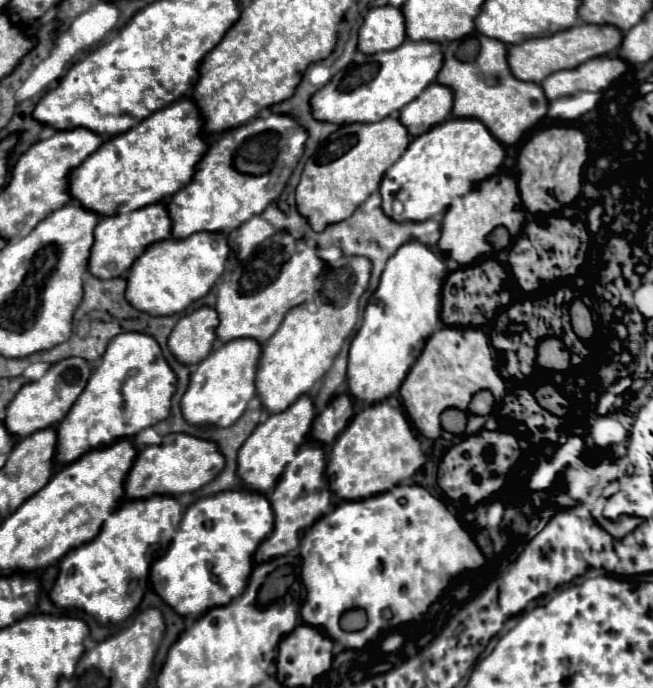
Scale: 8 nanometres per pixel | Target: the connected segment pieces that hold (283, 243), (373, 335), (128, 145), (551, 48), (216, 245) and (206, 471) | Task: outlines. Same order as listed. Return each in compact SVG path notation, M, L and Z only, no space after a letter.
M274 233L248 259L240 261L222 277L216 295L216 313L220 319L216 339L222 343L250 337L264 345L280 327L286 311L304 301L306 291L320 271L322 261L316 255L316 247L310 247L304 241L296 243L290 233Z
M408 241L390 257L390 261L380 277L380 285L371 299L378 302L380 307L376 309L374 305L368 305L368 311L364 313L364 323L350 343L346 377L348 377L348 391L354 401L378 403L378 401L382 401L386 397L394 397L398 393L412 363L422 353L426 339L442 327L442 321L440 321L442 281L444 281L444 257L436 255L434 251L430 251L426 245L422 245L418 241Z
M180 99L152 113L130 131L106 139L82 165L78 165L78 169L70 171L72 201L78 201L78 205L86 205L86 209L94 209L94 213L102 217L112 217L114 213L134 211L172 197L180 187L184 187L192 179L196 163L206 153L206 141L200 135L200 131L202 131L202 117L198 107L190 99Z
M580 23L574 25L562 33L554 33L550 37L540 37L534 41L524 41L518 45L510 45L508 47L508 65L510 71L514 73L514 77L518 77L520 81L534 81L534 83L542 83L548 75L562 71L562 69L574 69L580 63L600 57L600 55L608 55L612 51L616 51L622 43L622 33L612 27L612 25L590 25L590 23Z
M194 233L186 239L166 239L150 245L142 257L134 261L126 277L126 301L154 317L182 313L190 303L202 299L224 271L230 257L226 235Z
M174 433L162 437L160 445L144 447L136 453L136 459L124 479L124 497L126 499L142 499L152 495L182 495L194 493L210 483L224 467L224 457L218 447L210 441L196 439L192 435Z

